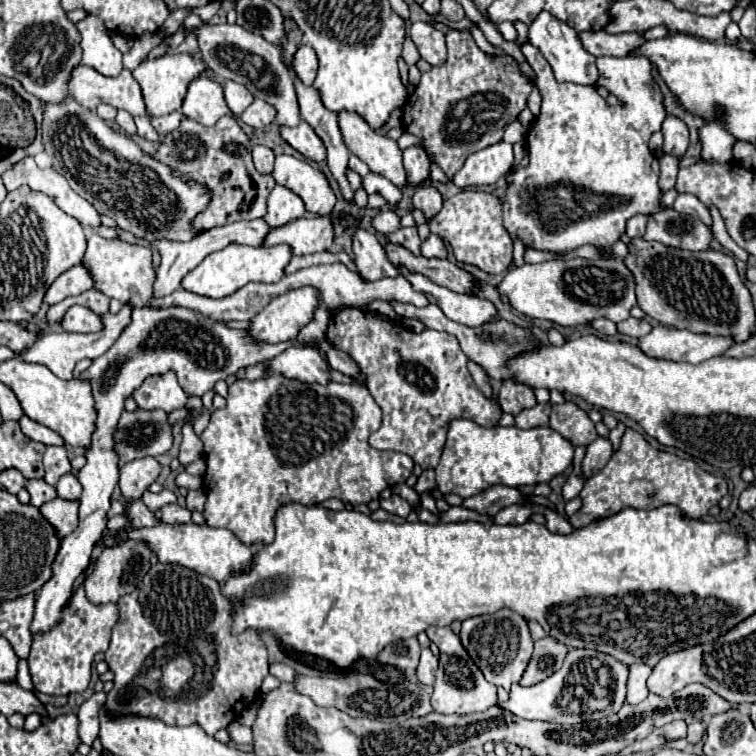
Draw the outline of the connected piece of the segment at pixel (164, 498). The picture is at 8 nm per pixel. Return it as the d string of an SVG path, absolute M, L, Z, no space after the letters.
M163 489L161 493L145 491L145 493L141 495L141 501L143 501L151 511L157 511L157 509L161 509L161 507L167 505L167 503L177 503L177 497L175 497L175 493Z

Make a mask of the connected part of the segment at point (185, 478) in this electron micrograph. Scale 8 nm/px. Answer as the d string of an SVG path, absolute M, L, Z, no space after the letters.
M181 471L181 473L177 475L175 483L177 483L179 487L185 487L185 489L199 489L199 487L201 487L201 479L199 479L199 477L193 477L193 475L185 473L185 471Z

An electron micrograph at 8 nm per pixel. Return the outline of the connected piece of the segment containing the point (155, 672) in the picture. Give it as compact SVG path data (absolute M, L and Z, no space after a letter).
M155 563L141 585L143 589L123 595L117 601L119 619L105 651L105 661L113 673L113 689L107 693L103 709L111 717L141 715L161 719L167 725L197 723L207 735L215 735L257 699L261 681L269 673L267 649L257 631L231 635L231 605L221 595L215 579L181 565Z

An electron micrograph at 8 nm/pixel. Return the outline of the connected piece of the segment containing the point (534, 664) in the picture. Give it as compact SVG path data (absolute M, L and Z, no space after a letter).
M545 637L535 641L535 651L533 657L519 681L519 685L535 685L549 675L553 675L561 665L567 655L567 647L553 637Z

